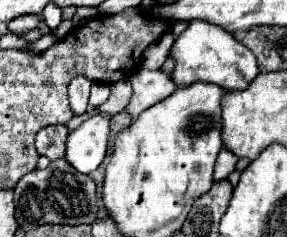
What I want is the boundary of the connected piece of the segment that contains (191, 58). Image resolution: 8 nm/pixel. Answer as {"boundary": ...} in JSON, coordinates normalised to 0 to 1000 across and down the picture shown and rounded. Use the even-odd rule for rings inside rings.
{"boundary":[[[669,80],[655,97],[641,139],[606,173],[592,241],[606,249],[606,291],[592,325],[613,367],[648,367],[662,350],[711,342],[815,384],[864,367],[871,342],[899,316],[899,266],[885,224],[836,173],[822,173],[815,148],[780,131],[774,114],[753,114],[746,97],[704,80]]]}

